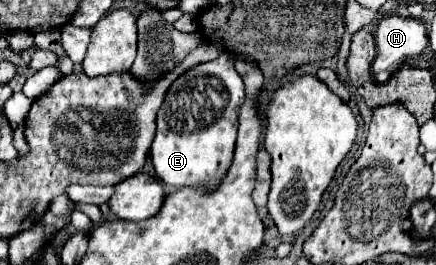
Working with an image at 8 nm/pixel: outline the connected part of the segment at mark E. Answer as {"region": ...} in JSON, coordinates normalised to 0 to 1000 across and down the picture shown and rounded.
{"region":[[[514,200],[477,238],[459,238],[417,275],[390,321],[372,404],[362,411],[362,487],[344,577],[362,675],[394,706],[450,706],[477,721],[495,713],[505,683],[518,668],[523,630],[532,623],[541,494],[546,494],[546,419],[555,381],[560,381],[560,313],[537,260],[537,223],[528,200]]]}

